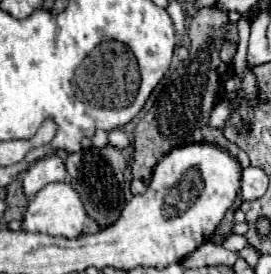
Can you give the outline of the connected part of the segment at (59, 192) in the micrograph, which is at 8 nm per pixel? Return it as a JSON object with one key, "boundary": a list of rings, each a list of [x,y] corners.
{"boundary":[[[49,183],[29,201],[25,217],[21,221],[21,231],[75,239],[83,233],[85,219],[87,219],[87,213],[83,209],[83,203],[79,199],[77,191],[69,183]]]}

